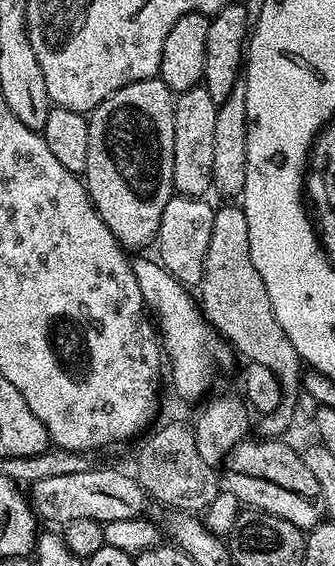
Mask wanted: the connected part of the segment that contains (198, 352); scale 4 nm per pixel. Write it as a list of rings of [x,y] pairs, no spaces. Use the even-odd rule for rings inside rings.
[[[144,254],[132,260],[134,278],[138,278],[138,290],[142,290],[144,306],[154,317],[162,337],[162,348],[166,360],[172,363],[172,384],[184,400],[200,402],[209,395],[212,384],[213,360],[216,364],[228,364],[234,353],[219,332],[204,318],[197,297],[192,296],[185,285],[179,284],[155,259],[147,260]]]

